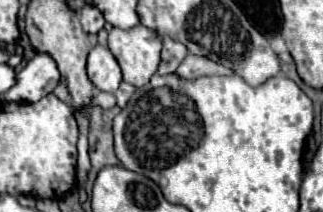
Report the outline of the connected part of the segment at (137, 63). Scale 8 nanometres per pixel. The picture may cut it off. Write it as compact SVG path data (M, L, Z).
M133 26L129 30L113 28L107 46L119 62L125 82L137 88L149 84L149 78L157 72L161 54L161 38L157 32L145 26Z

